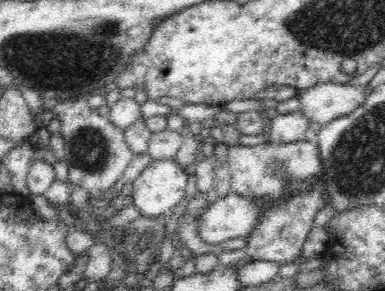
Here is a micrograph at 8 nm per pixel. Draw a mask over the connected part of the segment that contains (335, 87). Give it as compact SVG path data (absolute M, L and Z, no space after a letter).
M345 83L317 84L299 91L300 110L309 123L319 128L353 112L365 100L367 92L363 86L348 86Z

